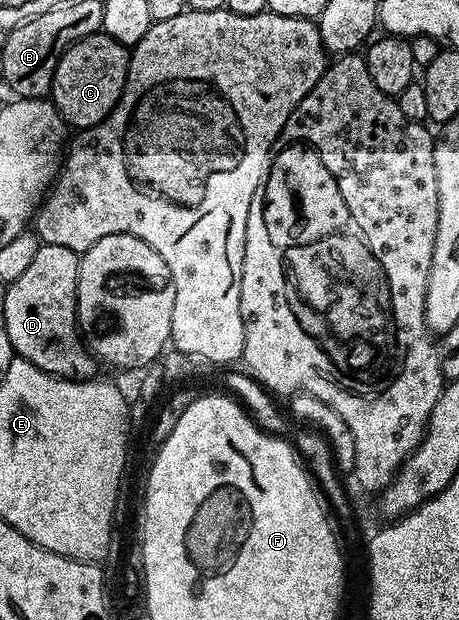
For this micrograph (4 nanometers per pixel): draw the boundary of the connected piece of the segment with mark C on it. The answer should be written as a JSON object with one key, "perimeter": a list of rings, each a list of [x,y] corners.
{"perimeter":[[[102,34],[78,40],[64,52],[55,71],[55,80],[51,83],[49,96],[68,125],[76,124],[76,129],[79,130],[92,128],[94,124],[100,124],[115,109],[115,103],[119,101],[119,96],[123,92],[123,84],[127,81],[128,59],[129,52],[124,45]]]}

